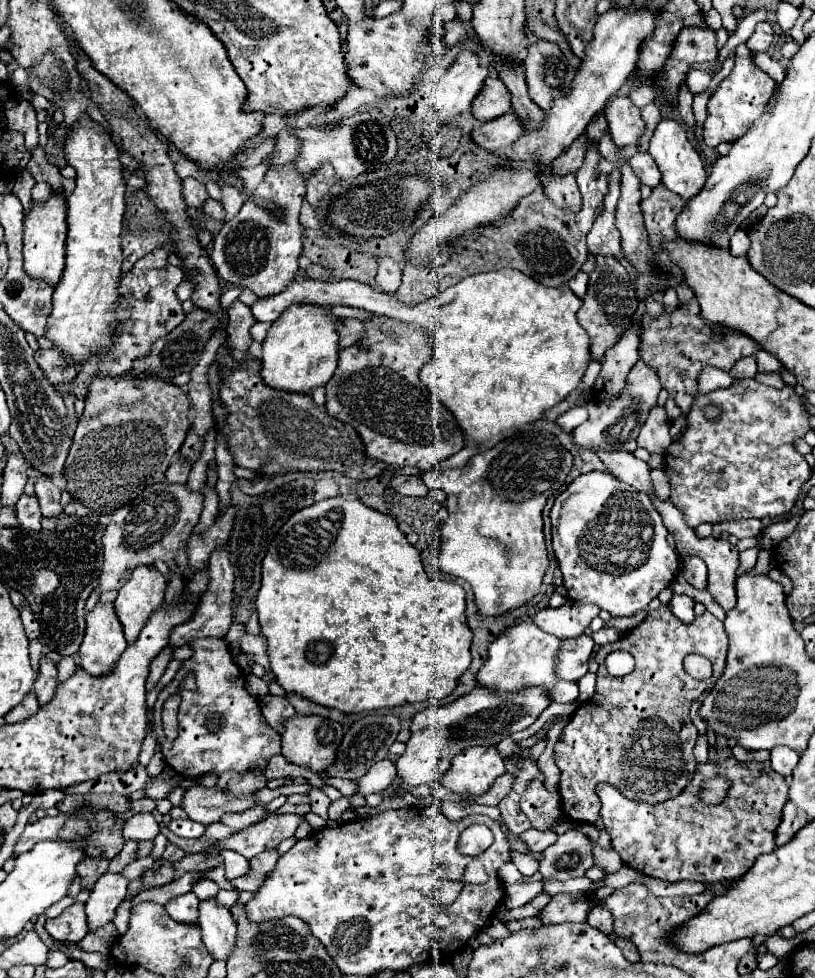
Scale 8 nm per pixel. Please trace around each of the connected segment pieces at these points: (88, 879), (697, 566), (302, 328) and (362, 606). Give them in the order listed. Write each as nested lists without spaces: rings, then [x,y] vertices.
[[[85,856],[85,860],[77,864],[77,872],[81,876],[81,888],[91,890],[97,878],[107,872],[107,868],[109,868],[109,860],[105,856]]]
[[[683,556],[681,558],[681,576],[695,588],[705,588],[707,586],[705,562],[697,556]]]
[[[297,304],[287,308],[269,328],[263,342],[261,378],[265,384],[287,392],[313,392],[325,386],[337,368],[339,336],[335,332],[335,316],[327,308]]]
[[[327,498],[311,504],[309,508],[295,512],[281,526],[281,530],[277,532],[277,536],[273,538],[265,554],[265,560],[261,564],[261,588],[255,604],[259,612],[261,632],[267,638],[267,658],[279,686],[285,692],[301,694],[315,704],[321,704],[325,708],[335,708],[345,714],[357,714],[363,710],[379,710],[379,708],[395,708],[403,704],[415,704],[421,700],[447,698],[455,690],[461,674],[465,674],[467,668],[471,666],[469,646],[471,646],[473,632],[467,626],[467,616],[465,616],[465,590],[455,582],[431,580],[421,566],[419,550],[407,542],[405,534],[397,528],[397,522],[387,514],[371,510],[359,500]]]

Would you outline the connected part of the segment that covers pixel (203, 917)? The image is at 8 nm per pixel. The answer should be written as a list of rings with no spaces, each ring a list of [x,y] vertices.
[[[215,898],[203,900],[199,910],[199,926],[203,930],[203,944],[215,960],[227,962],[235,944],[235,922],[227,908],[215,904]]]

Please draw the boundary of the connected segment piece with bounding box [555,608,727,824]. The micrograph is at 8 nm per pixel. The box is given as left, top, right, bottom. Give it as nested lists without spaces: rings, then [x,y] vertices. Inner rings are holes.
[[[665,608],[649,612],[637,628],[625,632],[617,642],[601,646],[595,654],[599,664],[595,694],[577,708],[555,744],[555,762],[561,770],[563,816],[571,822],[597,824],[601,802],[595,788],[601,782],[621,788],[629,800],[647,804],[675,798],[689,784],[697,766],[693,748],[699,732],[689,716],[691,704],[723,674],[725,656],[727,634],[721,620],[705,612],[691,624],[685,624],[677,622]],[[613,650],[637,652],[637,668],[621,678],[607,674],[605,656]],[[689,652],[701,652],[711,660],[713,676],[709,682],[695,680],[683,670],[683,656]]]

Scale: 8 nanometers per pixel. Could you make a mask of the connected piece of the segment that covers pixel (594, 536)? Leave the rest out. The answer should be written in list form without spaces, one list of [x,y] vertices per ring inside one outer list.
[[[589,472],[577,476],[551,508],[553,552],[563,572],[569,598],[581,604],[597,604],[613,616],[631,616],[647,606],[679,572],[679,556],[667,544],[667,528],[647,494],[617,480],[607,472]]]

